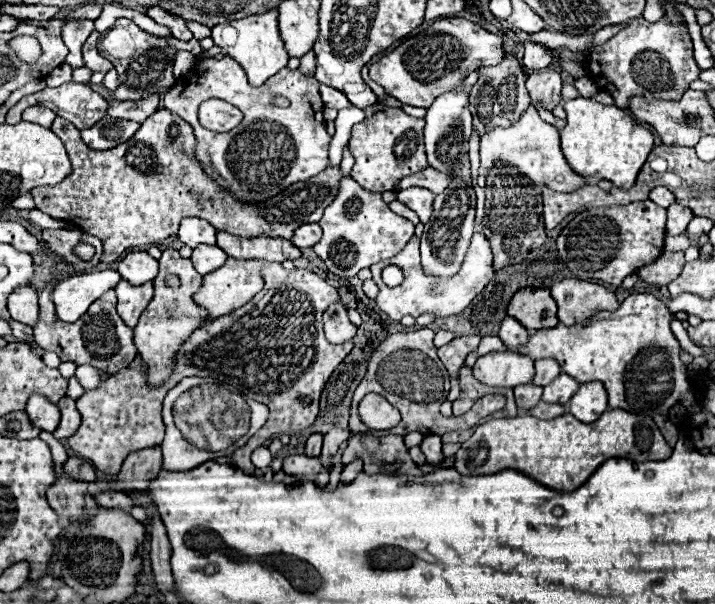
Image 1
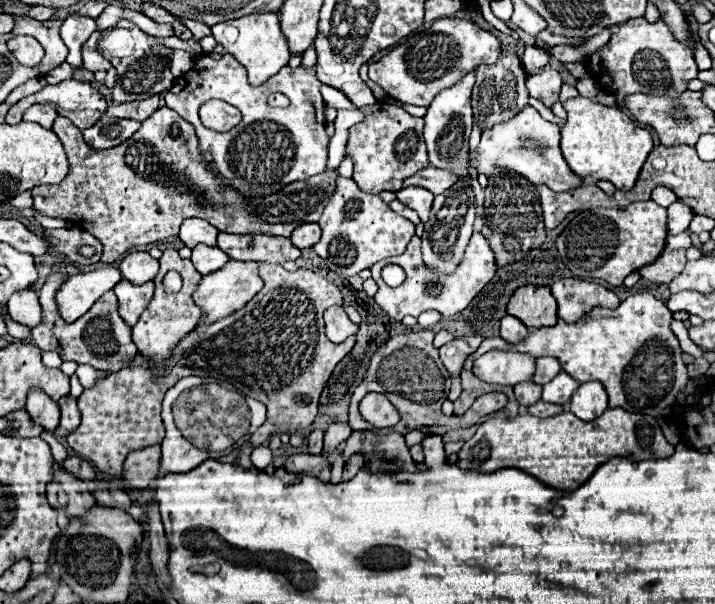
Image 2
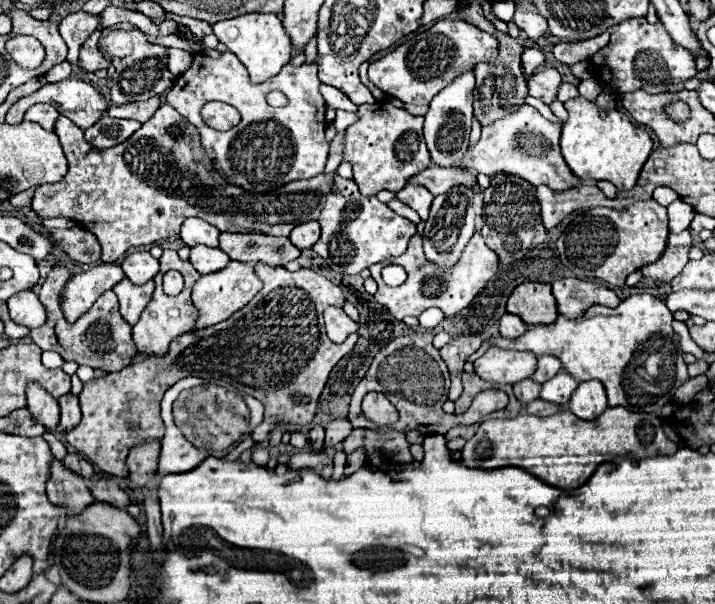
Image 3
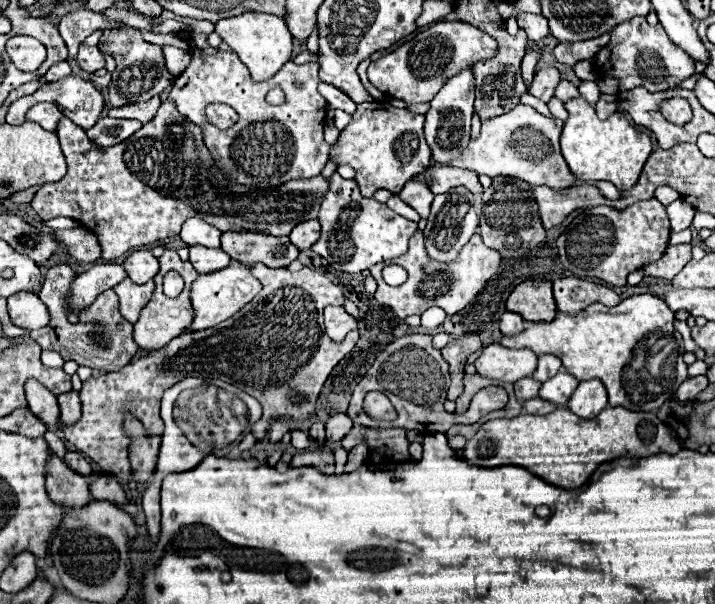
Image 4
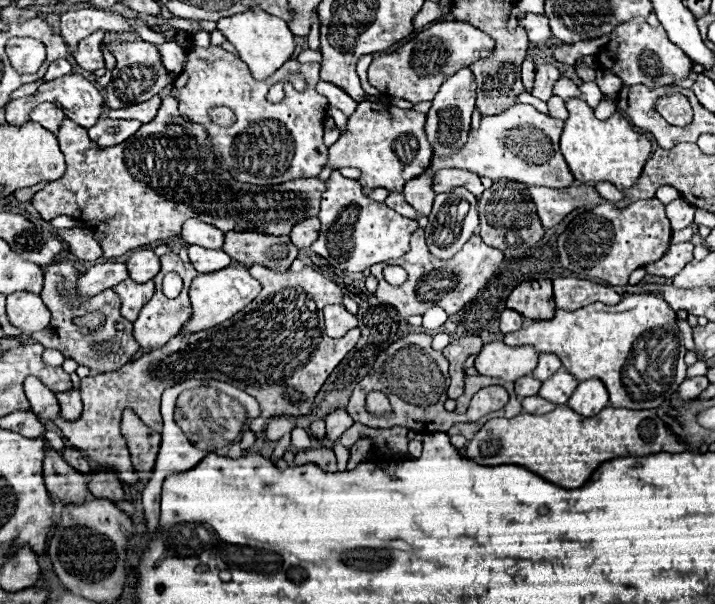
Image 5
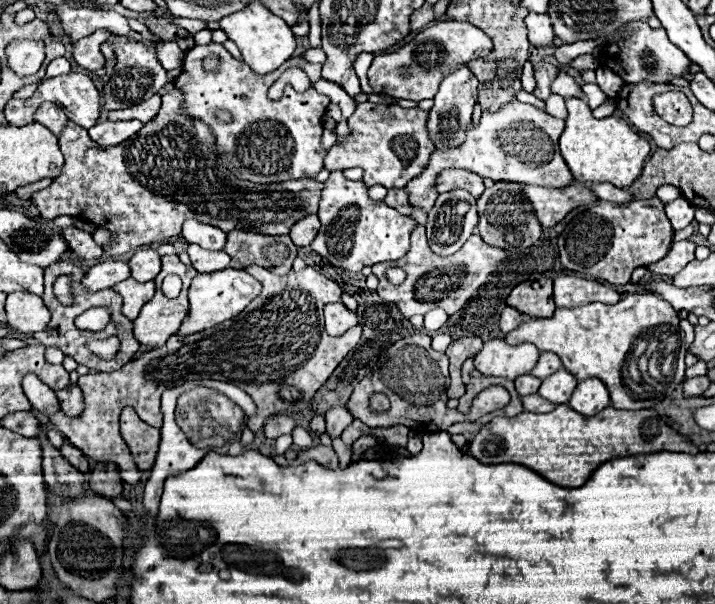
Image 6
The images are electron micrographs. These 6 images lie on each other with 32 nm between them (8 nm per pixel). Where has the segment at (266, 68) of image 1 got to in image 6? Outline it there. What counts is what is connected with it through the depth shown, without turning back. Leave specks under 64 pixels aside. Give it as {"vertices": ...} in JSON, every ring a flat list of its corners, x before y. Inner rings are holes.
{"vertices":[[252,2,244,10,234,12,232,16,224,16,220,20,220,30,224,30,228,40,232,40,238,46,244,62,258,76,266,76,268,72,280,68,296,50,296,40,290,26,280,16,268,12,260,2]]}

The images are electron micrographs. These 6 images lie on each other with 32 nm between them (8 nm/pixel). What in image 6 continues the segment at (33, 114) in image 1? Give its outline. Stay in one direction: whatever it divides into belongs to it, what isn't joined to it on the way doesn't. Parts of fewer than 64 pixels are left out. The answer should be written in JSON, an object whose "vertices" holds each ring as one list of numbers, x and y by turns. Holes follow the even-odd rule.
{"vertices":[[42,104,34,116,34,122,44,124,48,130,52,130,56,136,60,136,64,124,66,124,66,114,62,108,56,108,56,104]]}

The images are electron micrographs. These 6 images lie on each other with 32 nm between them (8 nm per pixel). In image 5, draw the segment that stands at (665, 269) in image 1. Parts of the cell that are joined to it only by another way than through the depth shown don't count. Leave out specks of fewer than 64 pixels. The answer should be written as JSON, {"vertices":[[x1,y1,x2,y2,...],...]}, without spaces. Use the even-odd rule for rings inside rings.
{"vertices":[[692,242,672,244,668,248,668,252,658,262,652,262,652,264,648,264,644,268,652,276,672,278,672,276,676,276,684,268,684,264,688,264,692,260,692,250,694,250,694,244]]}

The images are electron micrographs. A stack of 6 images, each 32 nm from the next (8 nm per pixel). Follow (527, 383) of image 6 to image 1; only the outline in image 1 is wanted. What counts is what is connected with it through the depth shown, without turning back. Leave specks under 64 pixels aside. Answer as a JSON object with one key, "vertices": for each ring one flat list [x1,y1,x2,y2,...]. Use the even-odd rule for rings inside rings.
{"vertices":[[522,384,514,388,514,398,520,410,532,408,532,404,538,404,542,398,542,386,534,386,534,384]]}

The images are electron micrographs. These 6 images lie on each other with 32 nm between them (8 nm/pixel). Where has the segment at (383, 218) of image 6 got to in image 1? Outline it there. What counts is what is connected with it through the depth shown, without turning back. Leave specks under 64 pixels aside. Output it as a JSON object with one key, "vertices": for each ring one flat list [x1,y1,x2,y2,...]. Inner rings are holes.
{"vertices":[[352,178,340,182,336,200,324,210,318,222,324,236,314,246,314,252,324,260,328,270,340,278,352,278,362,268,396,256,406,242,414,236,414,224,398,214,394,214,380,194,360,188]]}

